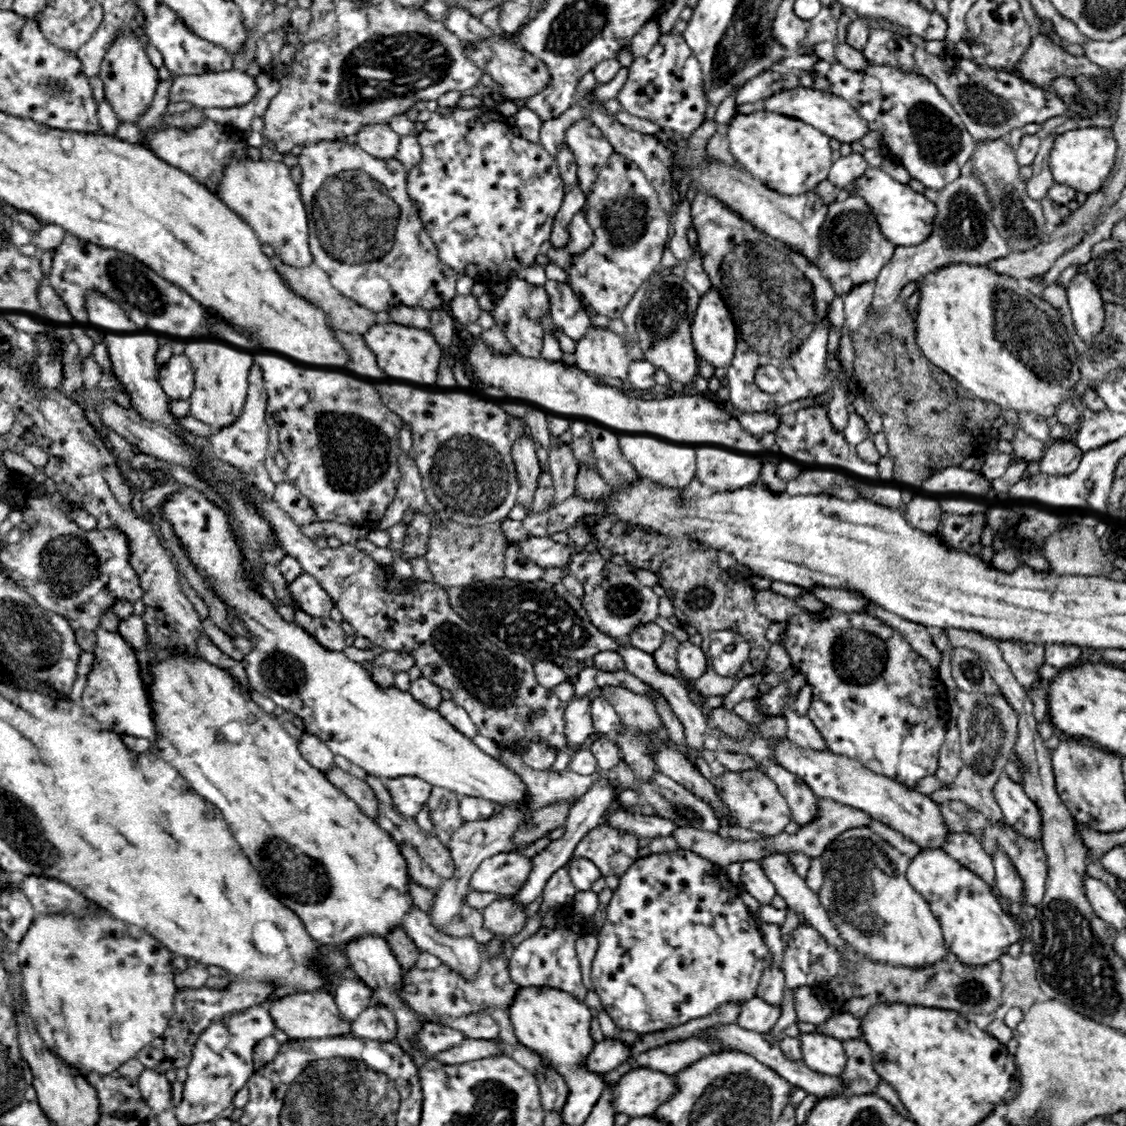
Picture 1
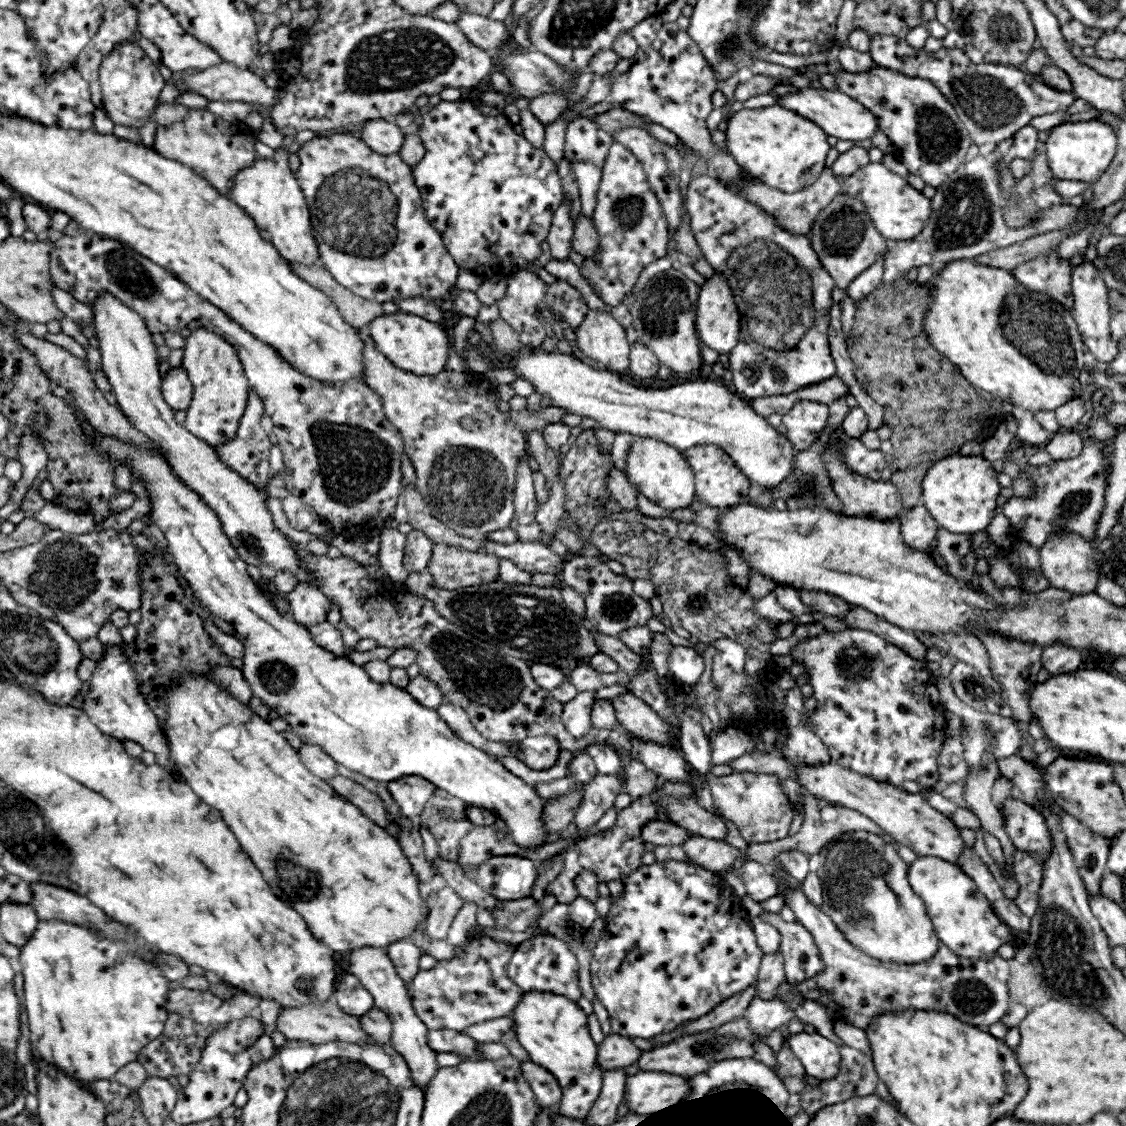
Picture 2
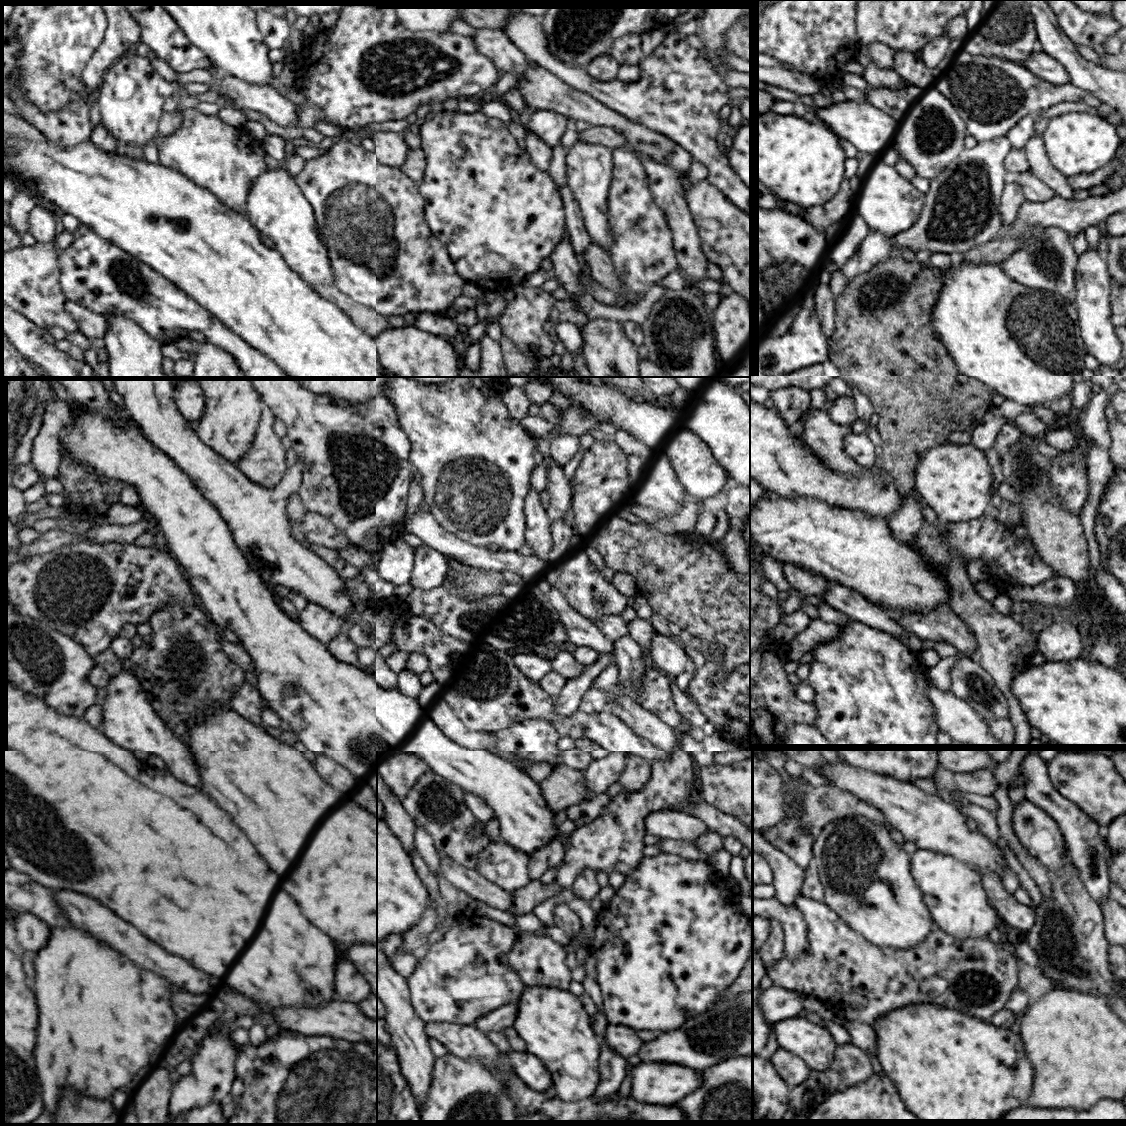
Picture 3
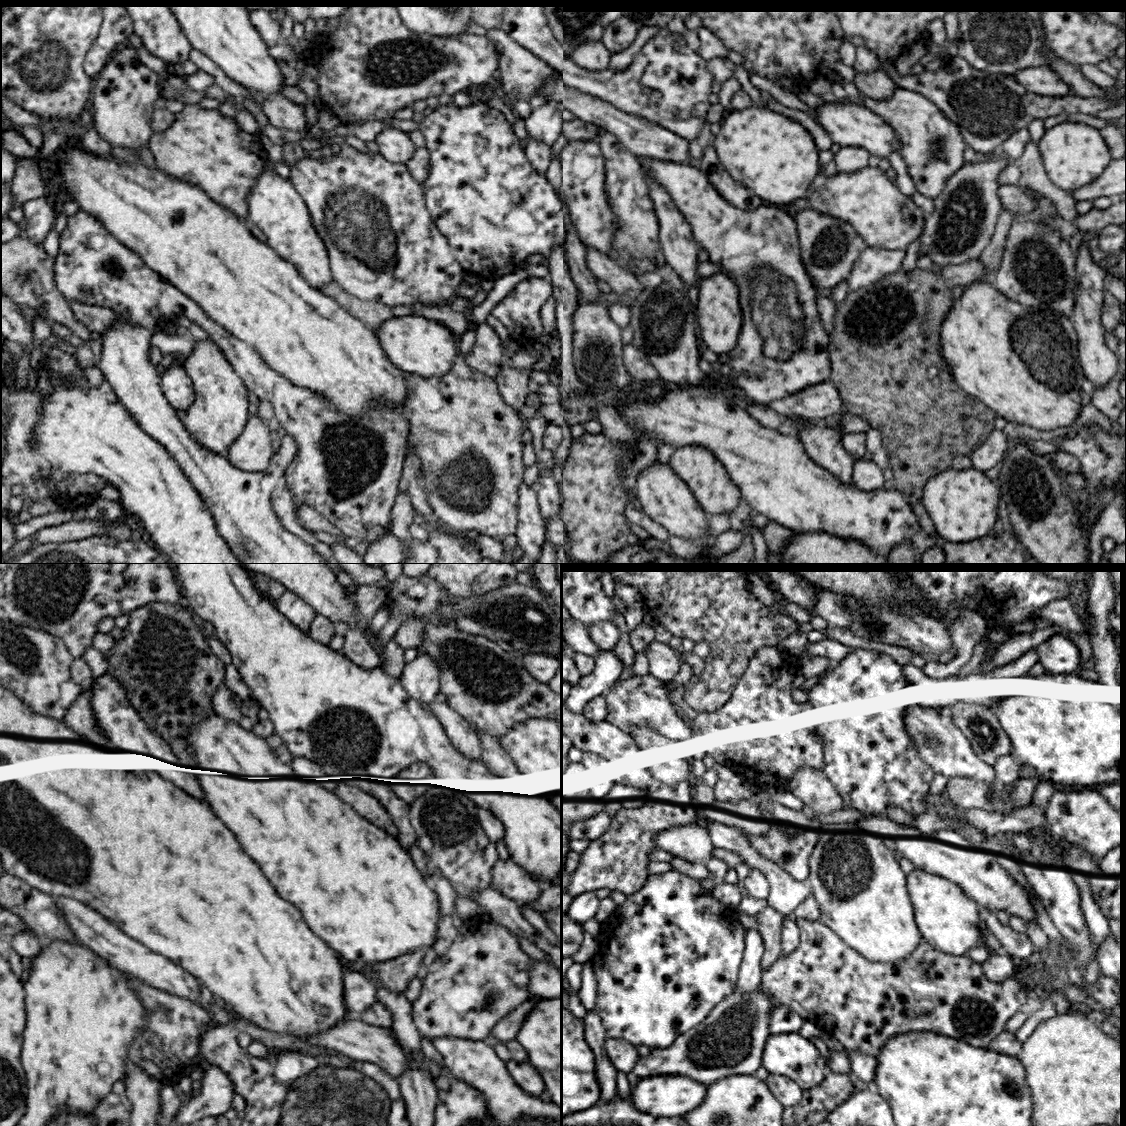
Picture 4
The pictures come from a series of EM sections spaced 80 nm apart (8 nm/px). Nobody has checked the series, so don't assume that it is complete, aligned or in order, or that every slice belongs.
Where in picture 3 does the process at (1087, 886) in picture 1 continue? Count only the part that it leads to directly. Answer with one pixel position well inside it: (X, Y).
(1117, 928)

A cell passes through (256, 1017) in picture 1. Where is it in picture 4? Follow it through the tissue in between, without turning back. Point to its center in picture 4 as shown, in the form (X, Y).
(217, 1095)

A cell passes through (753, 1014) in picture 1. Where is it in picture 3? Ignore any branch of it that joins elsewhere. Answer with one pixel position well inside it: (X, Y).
(778, 1005)

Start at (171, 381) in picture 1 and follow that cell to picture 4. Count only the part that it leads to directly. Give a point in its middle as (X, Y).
(180, 389)

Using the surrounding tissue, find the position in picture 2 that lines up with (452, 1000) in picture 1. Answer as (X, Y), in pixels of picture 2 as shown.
(452, 1002)

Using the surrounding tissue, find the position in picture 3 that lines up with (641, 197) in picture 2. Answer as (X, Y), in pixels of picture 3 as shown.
(648, 212)

